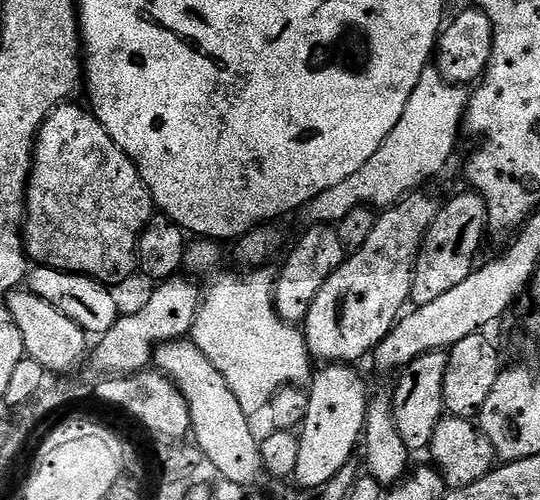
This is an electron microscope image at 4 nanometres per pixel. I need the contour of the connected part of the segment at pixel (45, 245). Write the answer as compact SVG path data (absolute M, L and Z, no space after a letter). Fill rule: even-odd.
M65 101L53 109L36 134L36 151L32 155L32 176L28 179L28 198L24 216L24 250L33 264L41 267L53 267L59 271L72 271L75 275L88 275L98 279L105 285L117 285L123 279L128 279L138 271L138 252L140 250L140 235L154 218L154 204L147 185L142 181L138 169L133 165L132 158L106 133L106 129L96 120L95 115L87 106L75 107L75 102Z

